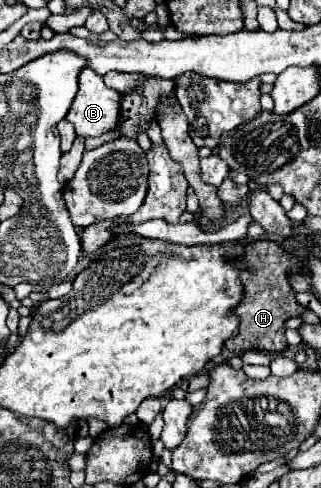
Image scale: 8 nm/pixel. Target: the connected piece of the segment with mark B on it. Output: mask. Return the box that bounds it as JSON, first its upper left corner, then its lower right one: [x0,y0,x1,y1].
[67,68,121,138]

